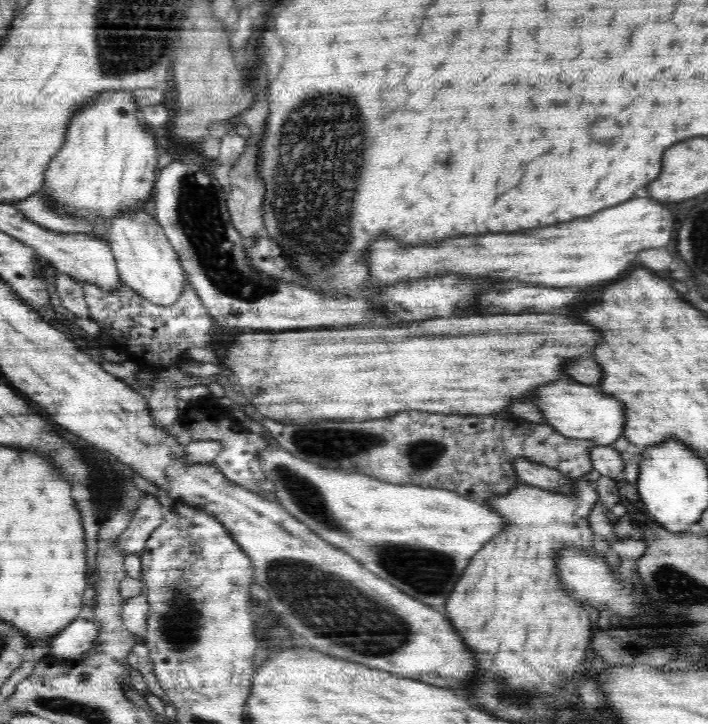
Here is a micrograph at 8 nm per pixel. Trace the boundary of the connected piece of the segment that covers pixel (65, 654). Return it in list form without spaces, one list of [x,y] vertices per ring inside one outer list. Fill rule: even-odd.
[[[76,619],[62,630],[62,633],[56,634],[56,638],[49,641],[50,656],[56,658],[78,658],[82,654],[89,652],[92,647],[93,640],[96,639],[96,634],[99,632],[99,625],[96,621],[90,622],[89,620]]]

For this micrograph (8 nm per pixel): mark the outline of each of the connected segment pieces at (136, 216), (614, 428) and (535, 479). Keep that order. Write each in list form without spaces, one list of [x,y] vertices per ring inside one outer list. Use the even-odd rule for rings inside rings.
[[[140,210],[139,213],[120,214],[120,218],[112,218],[107,241],[117,262],[119,277],[134,293],[162,306],[174,305],[183,296],[188,286],[187,274],[154,213]]]
[[[568,378],[558,380],[556,384],[542,386],[538,390],[538,400],[533,400],[532,404],[540,409],[548,425],[568,438],[582,438],[602,446],[614,446],[614,442],[624,435],[624,407],[616,397],[608,396],[596,386]]]
[[[516,458],[514,469],[520,482],[531,483],[542,490],[559,491],[559,494],[565,494],[569,490],[568,478],[554,468],[548,468],[527,458]]]

